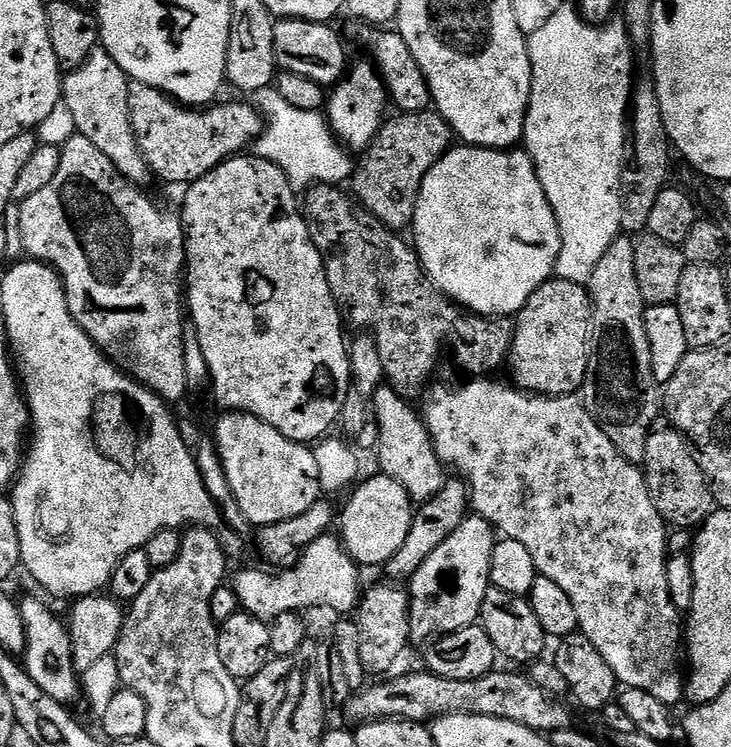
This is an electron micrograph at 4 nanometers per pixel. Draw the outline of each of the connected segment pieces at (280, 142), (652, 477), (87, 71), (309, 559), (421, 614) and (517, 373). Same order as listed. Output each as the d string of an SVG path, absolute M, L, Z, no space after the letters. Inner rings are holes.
M274 86L251 93L250 100L265 122L264 132L254 145L255 155L274 162L274 166L286 174L295 192L303 194L315 184L344 186L348 179L353 179L353 157L349 149L336 139L332 125L328 123L328 117L323 111L297 110L295 106L290 106L290 102L286 102L286 98L282 98Z
M657 423L648 433L642 471L650 498L665 525L673 529L696 530L708 519L714 508L712 489L698 466L693 449L671 423Z
M103 50L92 53L92 57L81 68L71 69L62 80L62 104L68 107L68 116L76 123L75 131L81 136L90 138L110 162L114 162L117 172L121 172L132 184L147 185L147 180L153 179L152 171L148 168L146 158L138 150L138 142L134 138L134 130L130 122L130 110L128 109L128 75L114 62L114 58Z
M329 534L310 542L294 568L277 571L267 576L252 568L240 572L230 584L239 607L258 620L270 622L287 612L300 612L304 608L329 608L338 614L348 614L359 605L362 595L360 572L352 555L344 549L335 535Z
M468 514L446 542L442 543L411 576L406 591L409 600L411 643L428 646L440 637L475 625L490 587L490 558L498 536L492 524Z
M559 278L548 280L530 296L514 320L515 338L509 356L511 379L519 391L531 395L566 396L577 393L584 384L588 369L588 342L591 339L592 300L583 284L566 282Z

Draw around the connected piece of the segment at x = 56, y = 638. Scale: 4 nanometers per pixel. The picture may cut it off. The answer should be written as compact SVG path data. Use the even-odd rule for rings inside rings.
M38 598L21 599L20 614L26 628L26 646L22 657L23 667L30 678L42 686L54 702L72 706L76 699L81 699L82 687L80 674L76 671L75 656L72 648L71 631L63 622Z

